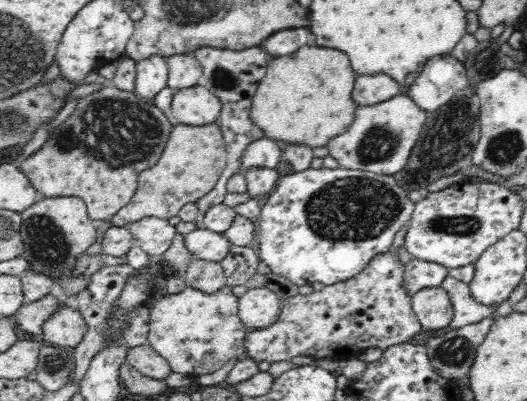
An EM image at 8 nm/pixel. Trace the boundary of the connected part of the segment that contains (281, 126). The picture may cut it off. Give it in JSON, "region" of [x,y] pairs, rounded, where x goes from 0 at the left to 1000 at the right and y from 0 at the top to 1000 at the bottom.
{"region":[[[569,117],[565,132],[512,145],[507,182],[493,200],[486,232],[474,262],[474,299],[486,319],[493,322],[505,347],[514,352],[537,352],[546,359],[569,359],[605,369],[622,362],[638,337],[662,322],[660,312],[672,304],[672,282],[677,262],[668,249],[668,222],[676,202],[676,187],[664,167],[664,152],[653,132],[638,122],[615,122],[615,117]]]}

